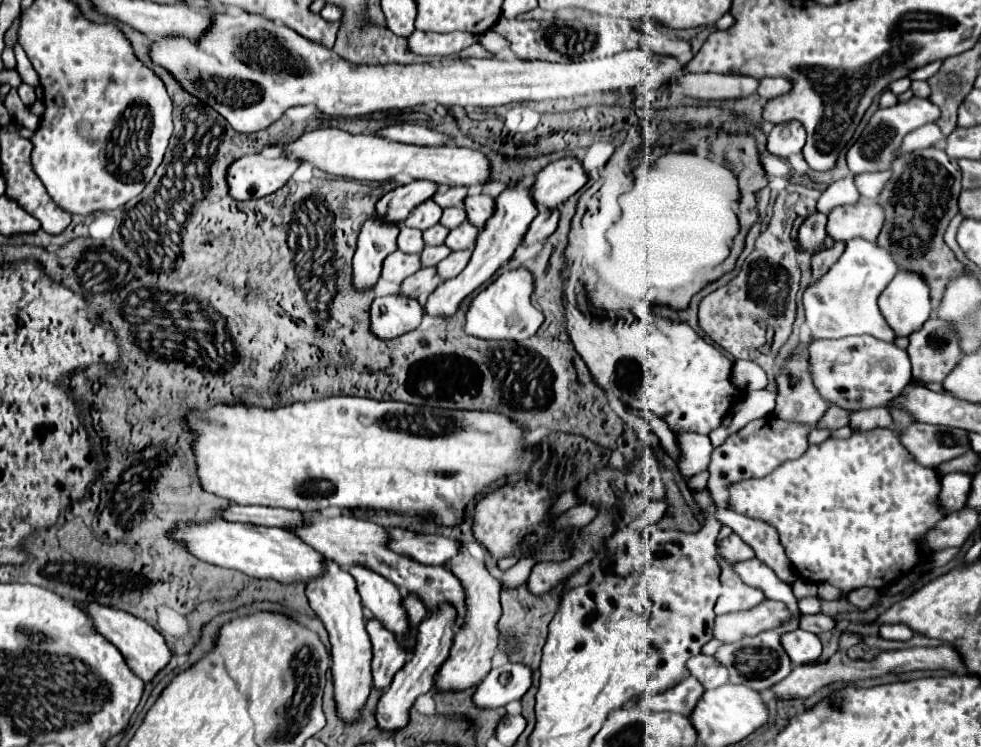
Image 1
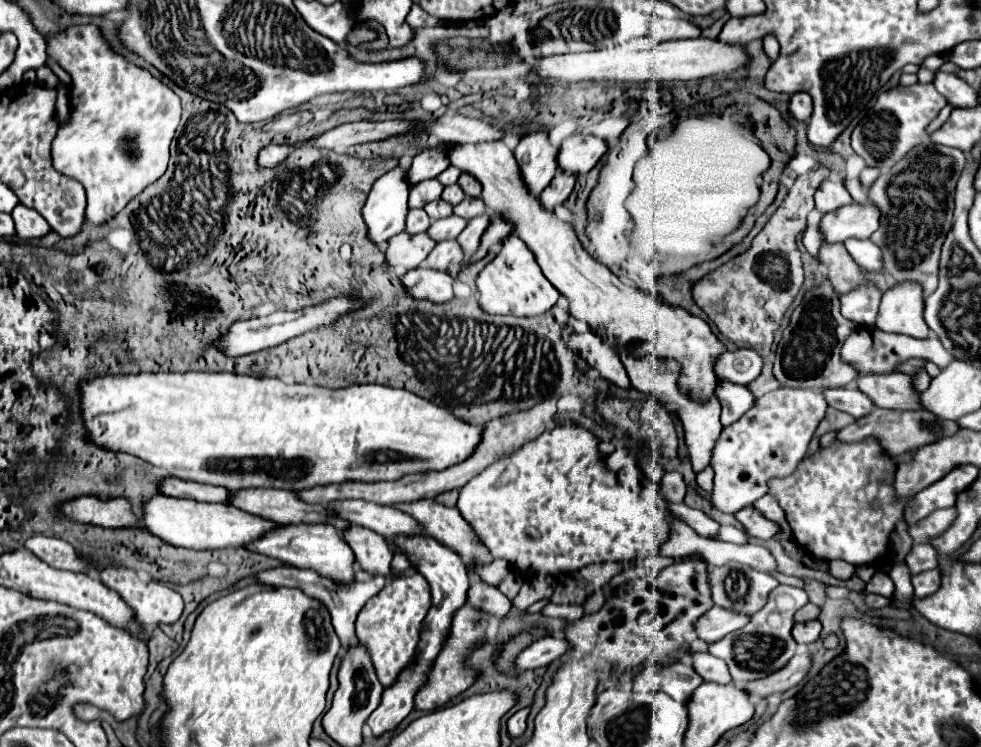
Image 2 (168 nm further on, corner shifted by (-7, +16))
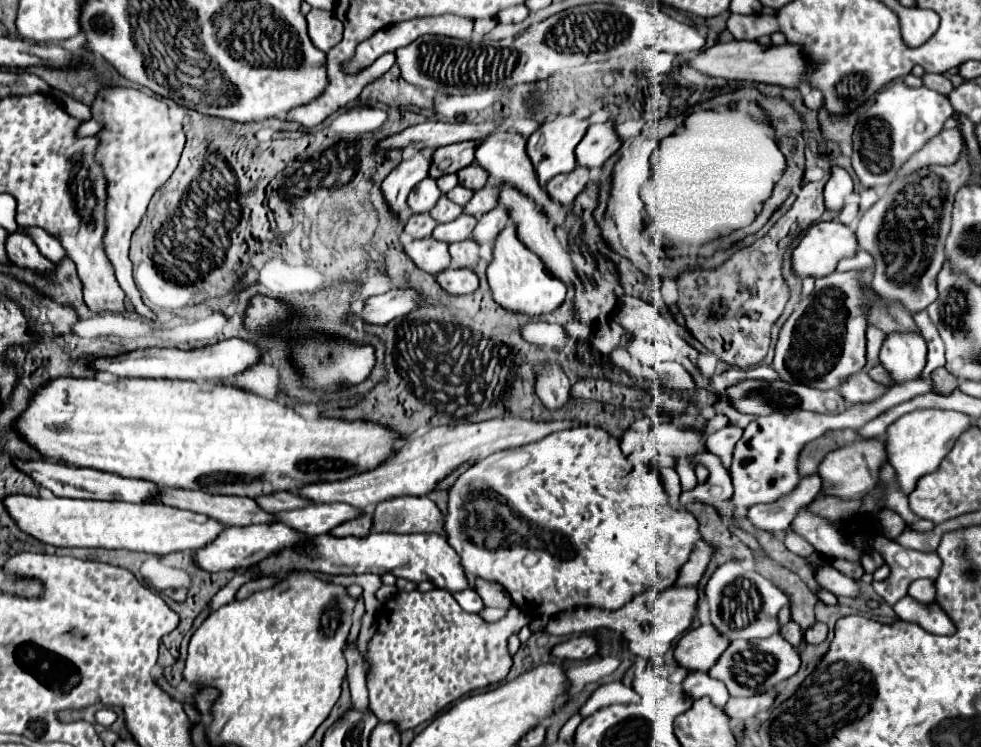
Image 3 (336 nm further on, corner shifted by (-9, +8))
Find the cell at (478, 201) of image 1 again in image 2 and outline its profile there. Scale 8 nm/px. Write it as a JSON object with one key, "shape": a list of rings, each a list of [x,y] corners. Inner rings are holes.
{"shape":[[[462,174],[460,180],[458,180],[458,184],[460,184],[460,188],[464,190],[464,194],[470,196],[470,198],[478,198],[480,192],[482,192],[482,186],[480,186],[480,182],[478,182],[474,176]]]}

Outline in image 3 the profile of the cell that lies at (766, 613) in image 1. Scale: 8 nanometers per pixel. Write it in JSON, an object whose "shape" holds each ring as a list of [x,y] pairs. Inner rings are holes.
{"shape":[[[702,624],[678,640],[674,648],[674,660],[688,672],[708,672],[722,656],[726,646],[728,640],[722,640],[722,636],[714,632],[712,624]]]}

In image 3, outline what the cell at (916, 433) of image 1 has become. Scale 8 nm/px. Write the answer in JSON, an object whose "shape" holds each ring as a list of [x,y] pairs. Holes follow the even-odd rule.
{"shape":[[[856,440],[846,448],[838,448],[830,452],[820,468],[818,474],[822,476],[822,490],[824,496],[836,496],[840,500],[860,500],[864,498],[874,486],[878,478],[878,466],[886,462],[886,450],[880,440]]]}

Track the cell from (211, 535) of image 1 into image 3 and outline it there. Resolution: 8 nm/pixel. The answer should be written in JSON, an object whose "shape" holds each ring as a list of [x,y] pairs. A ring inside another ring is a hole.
{"shape":[[[26,494],[6,496],[2,504],[22,532],[34,536],[44,544],[68,548],[124,548],[162,556],[170,552],[192,552],[194,548],[202,548],[202,544],[214,540],[214,536],[218,536],[218,532],[222,532],[224,528],[208,516],[162,504],[72,500],[56,496],[44,498]]]}

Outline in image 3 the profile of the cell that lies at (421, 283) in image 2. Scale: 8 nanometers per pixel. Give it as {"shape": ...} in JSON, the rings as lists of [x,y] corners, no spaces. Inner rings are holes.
{"shape":[[[448,268],[446,272],[438,274],[438,282],[442,284],[442,288],[454,294],[474,292],[480,284],[478,274],[472,268]]]}

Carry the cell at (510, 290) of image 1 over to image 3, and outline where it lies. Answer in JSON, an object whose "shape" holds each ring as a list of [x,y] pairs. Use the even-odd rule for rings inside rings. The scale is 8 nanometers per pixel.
{"shape":[[[508,224],[496,238],[494,258],[488,266],[488,284],[492,288],[494,300],[500,306],[530,316],[552,312],[564,302],[566,296],[566,284],[558,280],[554,274],[550,274],[550,270],[544,266],[540,256],[522,244],[514,224]]]}

